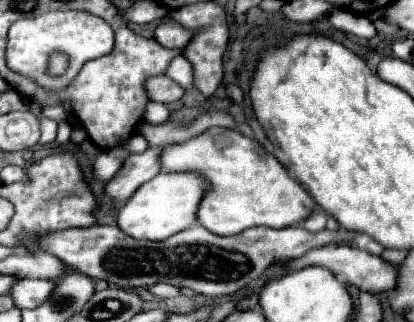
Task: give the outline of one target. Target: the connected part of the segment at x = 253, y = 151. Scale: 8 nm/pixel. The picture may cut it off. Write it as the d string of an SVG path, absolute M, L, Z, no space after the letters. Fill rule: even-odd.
M209 128L207 132L161 154L163 170L167 172L203 172L211 182L211 192L203 198L197 220L219 236L239 234L247 228L295 226L317 208L307 190L285 170L285 166L269 154L257 140L247 138L231 128Z

